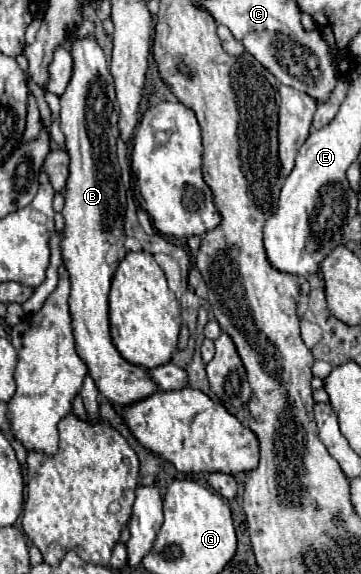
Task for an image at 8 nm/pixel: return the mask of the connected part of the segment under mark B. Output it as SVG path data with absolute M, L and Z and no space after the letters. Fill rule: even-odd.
M91 36L71 38L71 56L73 56L73 74L67 84L67 90L61 96L61 130L67 138L65 148L71 158L69 178L67 178L67 188L65 188L65 208L63 208L65 230L63 230L63 240L61 240L61 258L71 278L71 296L69 296L71 326L73 326L73 336L77 344L77 354L87 364L89 374L95 380L99 392L107 396L111 404L127 406L131 402L137 402L157 392L157 386L151 382L151 376L147 374L145 368L127 362L119 354L109 332L109 288L111 288L115 268L119 266L121 256L125 252L123 222L125 222L125 210L127 210L125 188L121 182L119 162L115 154L117 134L115 130L111 130L111 124L109 124L109 116L113 112L115 90L113 90L113 78L109 74L105 54L95 38Z

